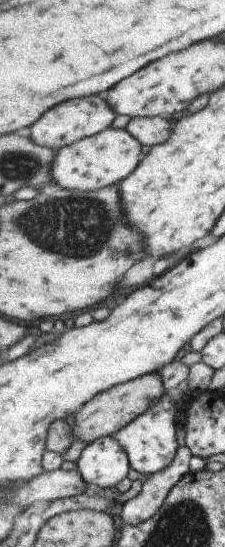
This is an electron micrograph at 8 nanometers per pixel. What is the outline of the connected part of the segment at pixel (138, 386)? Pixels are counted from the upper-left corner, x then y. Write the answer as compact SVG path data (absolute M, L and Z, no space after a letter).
M161 371L124 382L87 402L75 417L72 432L76 438L86 442L87 445L99 438L114 436L125 426L129 426L133 420L139 418L141 414L145 414L151 406L157 406L157 402L161 402L161 398L165 398L168 394Z

